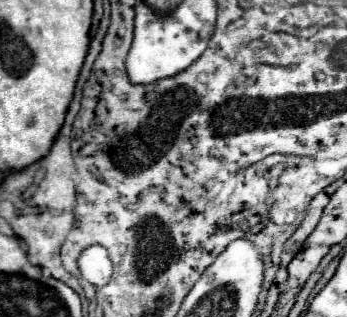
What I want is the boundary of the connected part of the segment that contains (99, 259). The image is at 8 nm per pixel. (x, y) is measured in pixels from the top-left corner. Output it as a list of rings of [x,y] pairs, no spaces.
[[[93,244],[89,248],[85,248],[79,258],[77,258],[77,266],[79,266],[79,272],[81,276],[95,284],[97,288],[99,286],[105,286],[113,274],[113,266],[111,266],[111,260],[109,260],[109,254],[103,246],[99,244]]]

